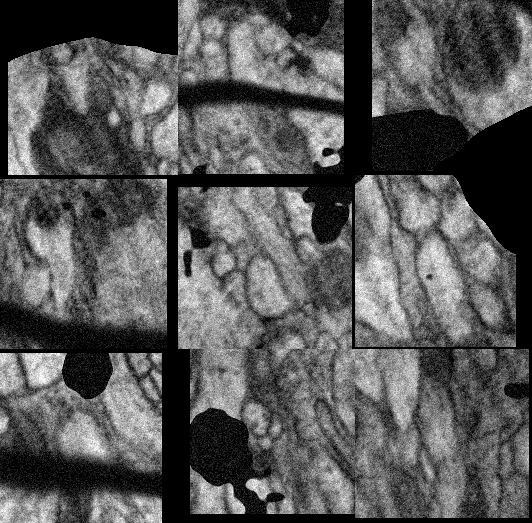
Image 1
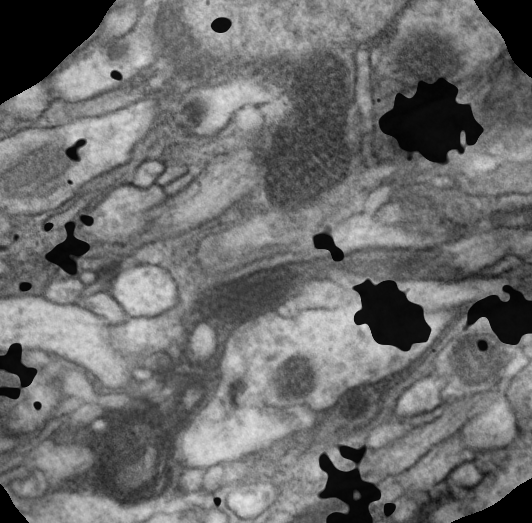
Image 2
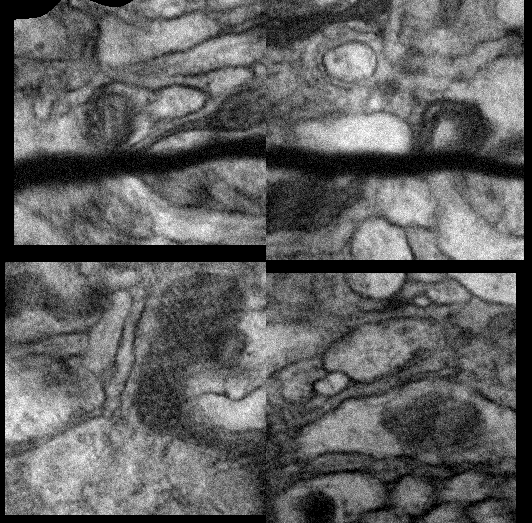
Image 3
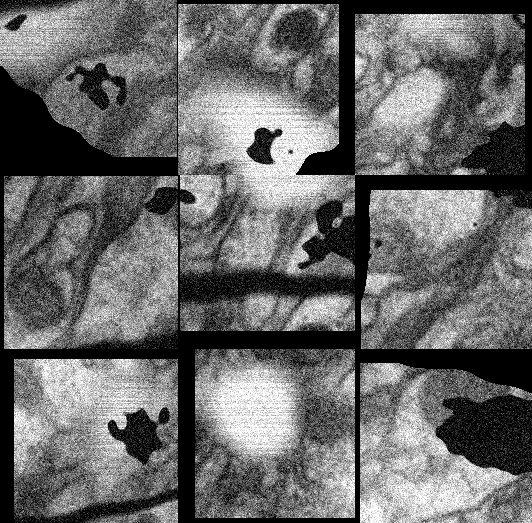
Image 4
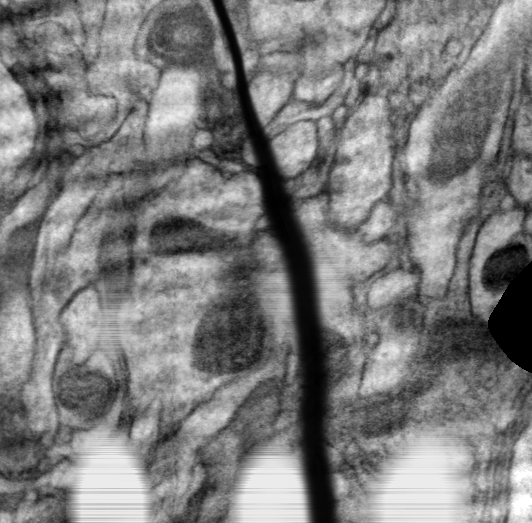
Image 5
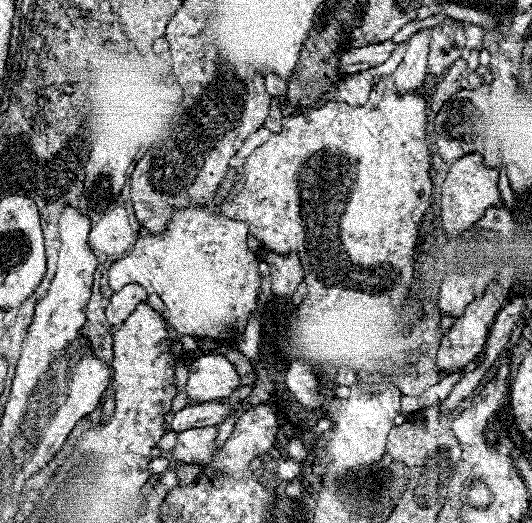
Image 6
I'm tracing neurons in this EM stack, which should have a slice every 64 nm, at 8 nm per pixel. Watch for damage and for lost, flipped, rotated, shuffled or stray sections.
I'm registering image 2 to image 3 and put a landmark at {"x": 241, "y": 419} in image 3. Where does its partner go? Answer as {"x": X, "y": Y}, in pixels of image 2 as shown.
{"x": 234, "y": 88}

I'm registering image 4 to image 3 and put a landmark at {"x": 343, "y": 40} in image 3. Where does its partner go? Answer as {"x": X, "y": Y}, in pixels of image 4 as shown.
{"x": 517, "y": 236}

